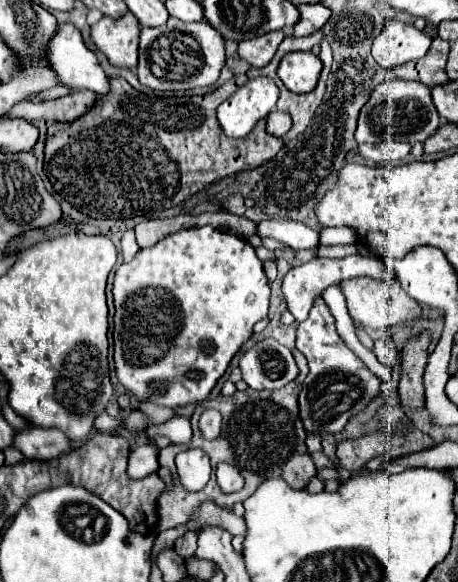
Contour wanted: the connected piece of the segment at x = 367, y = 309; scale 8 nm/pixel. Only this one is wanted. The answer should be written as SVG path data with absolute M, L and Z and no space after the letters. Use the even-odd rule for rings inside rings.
M350 278L342 282L342 290L346 296L346 306L354 322L360 322L364 328L392 328L398 324L406 324L412 320L418 320L422 316L422 308L414 298L410 298L402 286L398 286L398 280L394 282L382 282L376 278Z

